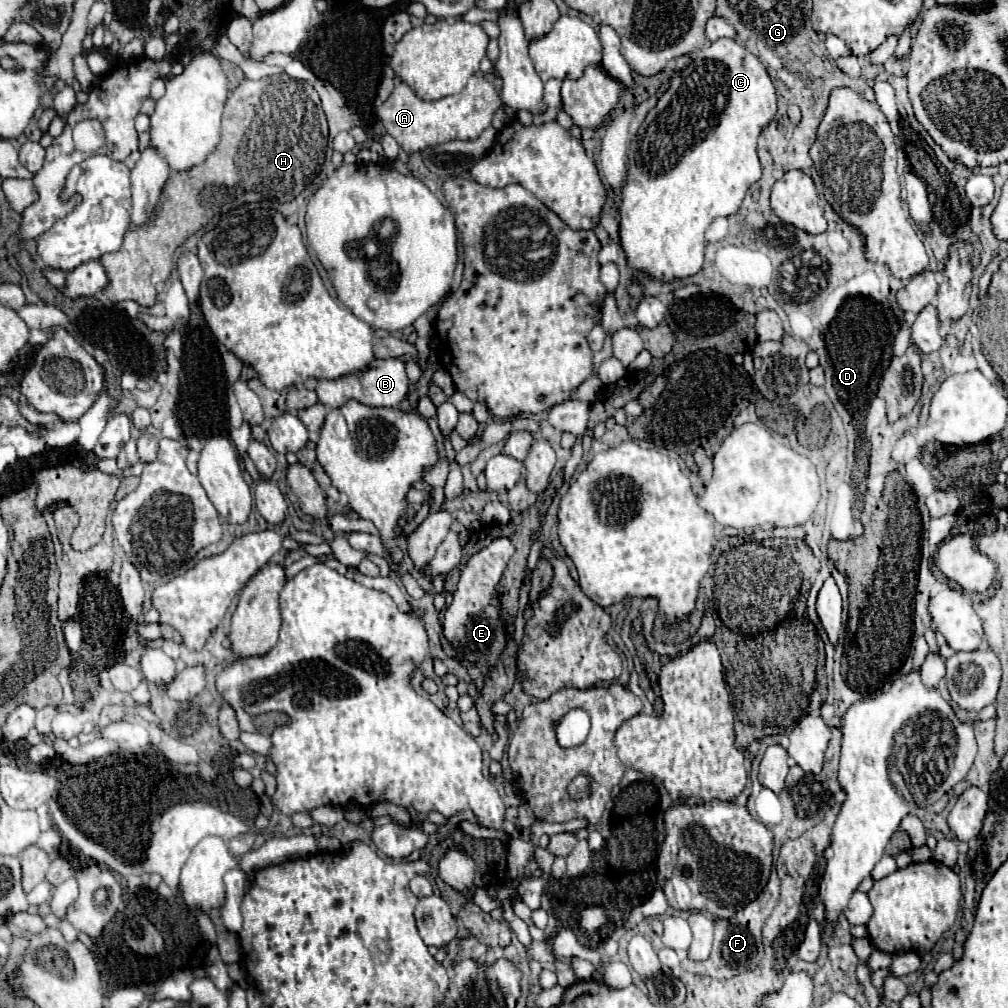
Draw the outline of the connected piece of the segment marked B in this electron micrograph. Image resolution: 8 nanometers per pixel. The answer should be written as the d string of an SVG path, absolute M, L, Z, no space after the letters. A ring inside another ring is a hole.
M376 358L366 368L366 374L364 374L364 370L360 370L360 372L346 374L346 376L336 378L336 380L318 380L316 394L318 394L320 404L324 404L328 408L338 408L344 402L348 402L350 398L354 398L366 406L378 408L378 406L398 406L406 398L408 386L410 386L410 380L406 374L406 362L404 360L400 360L400 358Z

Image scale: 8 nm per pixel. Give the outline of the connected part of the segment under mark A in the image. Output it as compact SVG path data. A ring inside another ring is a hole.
M472 76L468 84L452 96L424 102L406 84L396 84L386 102L376 106L376 118L384 130L408 152L418 152L428 146L436 146L448 140L476 140L492 120L494 110L502 104L496 86L484 76Z

